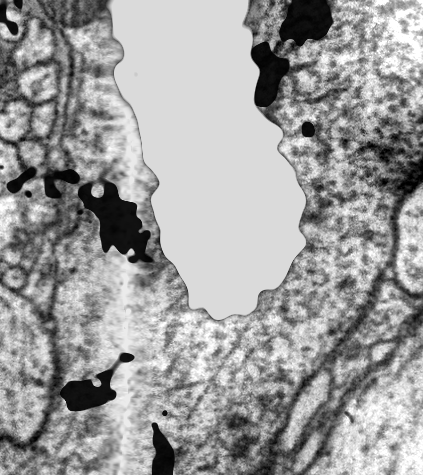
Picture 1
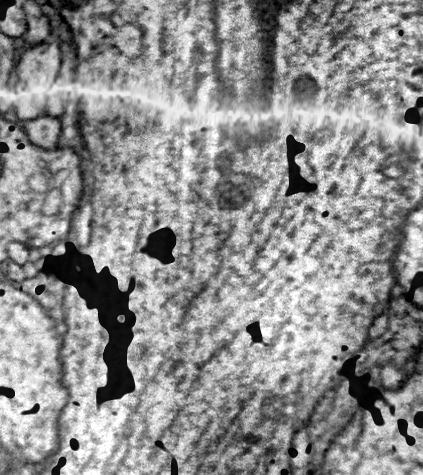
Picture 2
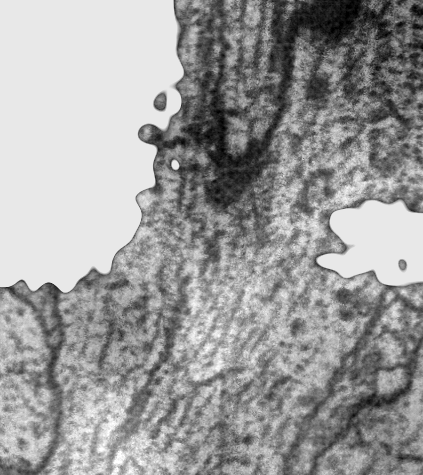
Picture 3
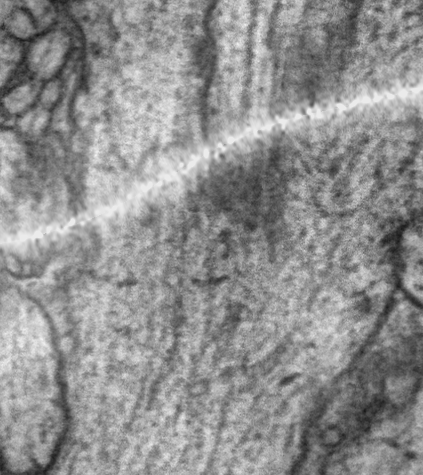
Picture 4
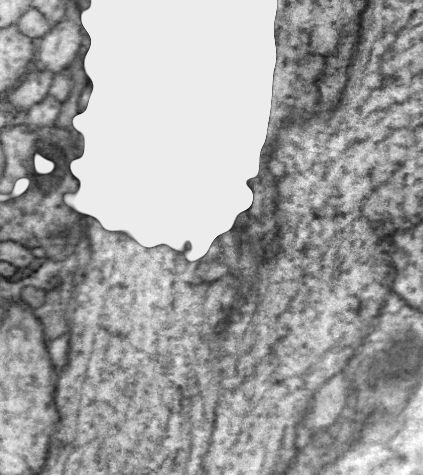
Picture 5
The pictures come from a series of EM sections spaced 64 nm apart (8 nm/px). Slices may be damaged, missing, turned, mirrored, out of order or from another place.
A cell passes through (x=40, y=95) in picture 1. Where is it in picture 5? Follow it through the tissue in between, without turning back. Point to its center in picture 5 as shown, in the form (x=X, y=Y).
(x=61, y=44)

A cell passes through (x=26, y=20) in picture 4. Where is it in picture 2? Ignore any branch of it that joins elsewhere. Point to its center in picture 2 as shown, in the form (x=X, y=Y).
(x=11, y=20)

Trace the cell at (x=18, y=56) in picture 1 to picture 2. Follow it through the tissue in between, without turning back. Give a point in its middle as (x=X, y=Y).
(x=39, y=27)

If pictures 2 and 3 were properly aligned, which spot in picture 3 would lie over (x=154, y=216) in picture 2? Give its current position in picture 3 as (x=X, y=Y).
(x=146, y=215)

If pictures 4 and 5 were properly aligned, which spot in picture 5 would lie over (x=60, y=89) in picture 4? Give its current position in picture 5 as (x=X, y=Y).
(x=68, y=87)

